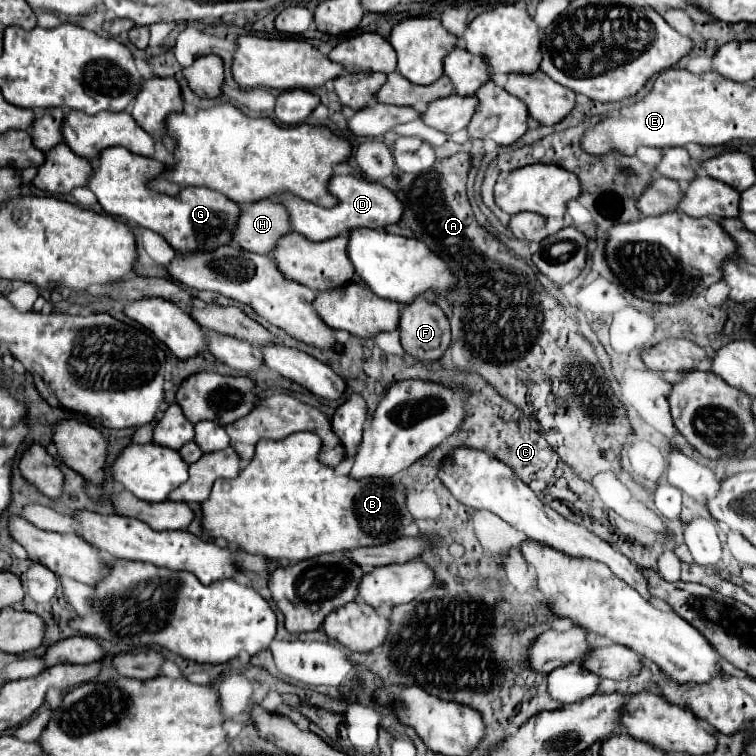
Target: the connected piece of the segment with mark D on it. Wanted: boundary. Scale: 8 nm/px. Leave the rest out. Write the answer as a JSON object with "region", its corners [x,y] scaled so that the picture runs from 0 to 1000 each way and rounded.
{"region":[[[440,233],[435,251],[440,259],[448,262],[448,270],[440,275],[425,275],[425,272],[417,272],[414,267],[393,265],[385,257],[364,262],[364,267],[372,267],[382,278],[385,302],[390,307],[401,310],[409,317],[419,317],[419,320],[443,315],[448,310],[456,310],[459,304],[470,304],[470,302],[507,304],[515,296],[528,296],[528,291],[533,286],[533,270],[525,265],[525,259],[515,249],[509,249],[499,241],[478,238],[470,233]]]}

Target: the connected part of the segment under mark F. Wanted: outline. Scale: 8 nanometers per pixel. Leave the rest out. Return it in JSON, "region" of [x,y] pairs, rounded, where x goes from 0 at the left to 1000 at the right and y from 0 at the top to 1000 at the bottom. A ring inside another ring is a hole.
{"region":[[[560,392],[533,407],[528,442],[533,463],[554,479],[578,479],[597,455],[594,423]]]}

